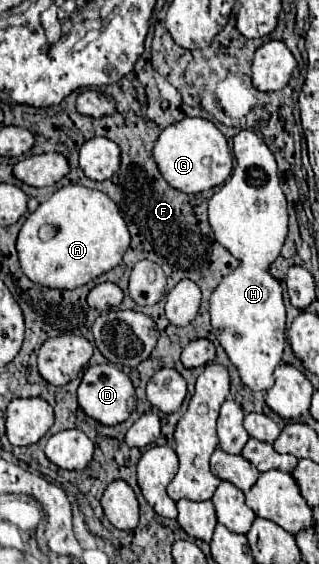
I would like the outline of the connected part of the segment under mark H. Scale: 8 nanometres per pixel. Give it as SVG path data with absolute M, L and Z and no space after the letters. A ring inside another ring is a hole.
M241 130L233 138L233 156L235 168L227 182L211 196L209 200L209 224L213 228L215 240L227 248L241 264L221 280L209 300L211 326L213 334L227 352L229 360L237 368L241 380L251 390L269 390L275 384L273 370L281 362L285 348L285 304L283 304L283 288L269 274L269 264L281 254L281 246L287 238L287 200L279 186L277 164L267 148L267 144L251 130Z

